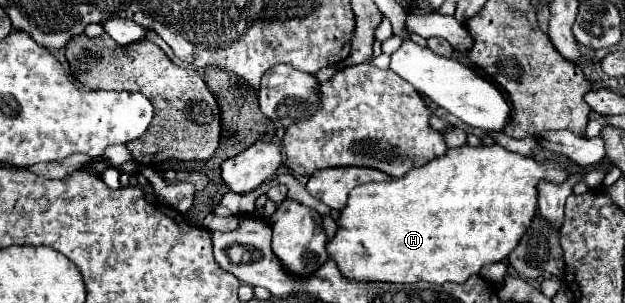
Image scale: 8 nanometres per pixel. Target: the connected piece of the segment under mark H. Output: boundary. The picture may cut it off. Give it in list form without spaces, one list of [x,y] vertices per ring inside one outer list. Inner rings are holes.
[[[497,144],[449,148],[443,156],[431,160],[431,164],[411,170],[403,178],[353,188],[347,208],[337,222],[339,230],[327,244],[327,252],[347,278],[395,284],[417,280],[431,284],[465,282],[469,276],[479,274],[483,266],[507,260],[519,246],[523,232],[527,232],[539,210],[539,182],[565,184],[569,176],[571,172],[563,160],[537,160],[535,154],[517,154]]]

